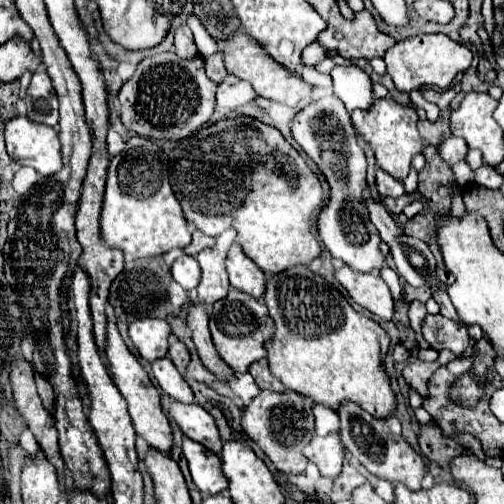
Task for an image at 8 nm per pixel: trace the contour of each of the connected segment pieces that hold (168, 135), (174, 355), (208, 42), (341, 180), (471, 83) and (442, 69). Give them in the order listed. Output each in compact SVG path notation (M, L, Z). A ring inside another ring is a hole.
M159 53L143 59L133 77L121 87L121 123L141 137L181 141L201 129L213 115L215 89L205 75L201 59L185 61L175 53Z
M181 341L173 343L173 345L169 347L168 355L179 371L183 371L183 369L187 367L187 363L189 363L189 351L187 351L185 343L181 343Z
M195 17L189 19L189 27L191 27L193 35L195 35L195 43L197 43L199 53L201 53L203 57L211 57L211 55L219 53L219 47L217 47L217 43L215 43L215 39L211 39L211 37L207 35L205 27L203 27Z
M325 99L305 105L291 123L291 135L301 145L301 149L317 163L319 171L329 183L329 201L317 217L317 233L333 257L339 257L345 265L355 271L379 271L385 265L385 257L379 253L381 237L375 225L369 221L367 203L363 199L363 189L367 185L365 171L367 161L363 149L357 145L357 131L353 125L333 125L325 121L325 105L329 113L329 103Z
M473 61L473 65L465 71L465 79L463 79L463 95L465 95L467 91L485 91L485 83L479 81L479 77L477 77L477 73L475 73L475 61Z
M427 33L427 35L407 37L407 39L395 43L393 47L389 47L387 53L383 55L387 73L391 75L395 87L405 93L411 93L411 89L421 87L421 85L437 85L439 89L451 87L455 75L459 71L465 71L471 65L471 59L473 59L473 55L465 45L451 41L443 33L431 33L431 35Z

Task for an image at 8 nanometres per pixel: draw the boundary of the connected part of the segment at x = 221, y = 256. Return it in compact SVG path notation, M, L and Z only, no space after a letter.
M227 229L217 237L215 247L203 249L197 255L197 261L203 269L203 277L201 277L201 283L197 287L199 303L213 305L213 303L227 297L229 279L227 279L227 271L225 271L225 257L227 257L227 251L229 251L233 241L235 241L235 231Z

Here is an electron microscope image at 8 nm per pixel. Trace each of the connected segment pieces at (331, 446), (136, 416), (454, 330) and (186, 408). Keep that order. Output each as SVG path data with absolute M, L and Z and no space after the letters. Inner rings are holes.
M331 433L325 437L313 435L311 443L303 449L303 455L307 457L307 461L317 465L323 477L337 477L343 467L345 447L337 433Z
M109 323L109 333L107 333L107 347L105 347L105 359L111 365L111 375L113 375L113 383L117 385L117 389L121 391L121 395L125 397L127 405L129 405L129 415L133 419L133 427L137 431L137 435L141 435L153 449L169 455L171 447L173 447L173 433L171 433L171 425L167 421L167 415L163 413L161 407L161 395L159 391L153 387L147 371L141 367L141 363L137 361L137 357L127 349L127 345L123 343L117 327L113 323Z
M441 313L439 315L427 315L423 319L423 337L433 349L449 349L457 357L467 349L469 345L469 333L465 325L459 325L451 319L445 319Z
M173 401L169 405L169 417L173 417L177 421L181 431L189 439L195 439L195 441L203 443L209 451L215 451L217 455L221 453L223 441L219 437L215 419L201 405L197 405L197 403L185 405L185 403Z

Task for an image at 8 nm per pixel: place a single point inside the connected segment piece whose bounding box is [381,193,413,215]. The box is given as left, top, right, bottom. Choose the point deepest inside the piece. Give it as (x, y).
(395, 206)

